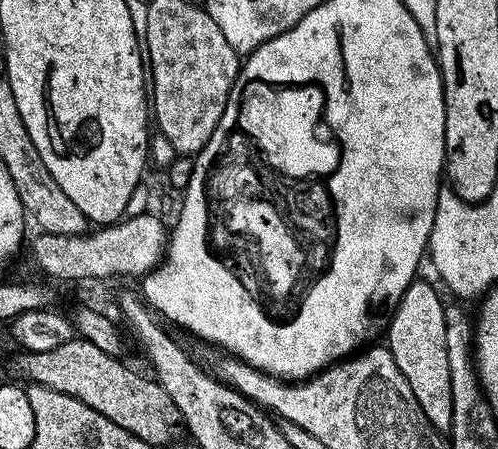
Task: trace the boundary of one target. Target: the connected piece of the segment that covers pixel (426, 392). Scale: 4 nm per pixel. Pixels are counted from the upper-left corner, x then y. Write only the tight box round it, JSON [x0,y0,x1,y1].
[386,279,454,430]

